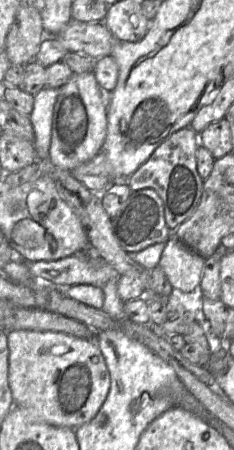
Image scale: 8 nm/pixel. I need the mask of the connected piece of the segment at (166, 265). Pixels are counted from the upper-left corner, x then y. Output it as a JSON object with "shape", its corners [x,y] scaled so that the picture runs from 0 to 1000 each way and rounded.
{"shape":[[[739,522],[709,538],[675,591],[739,642],[782,651],[850,640],[876,576]]]}

